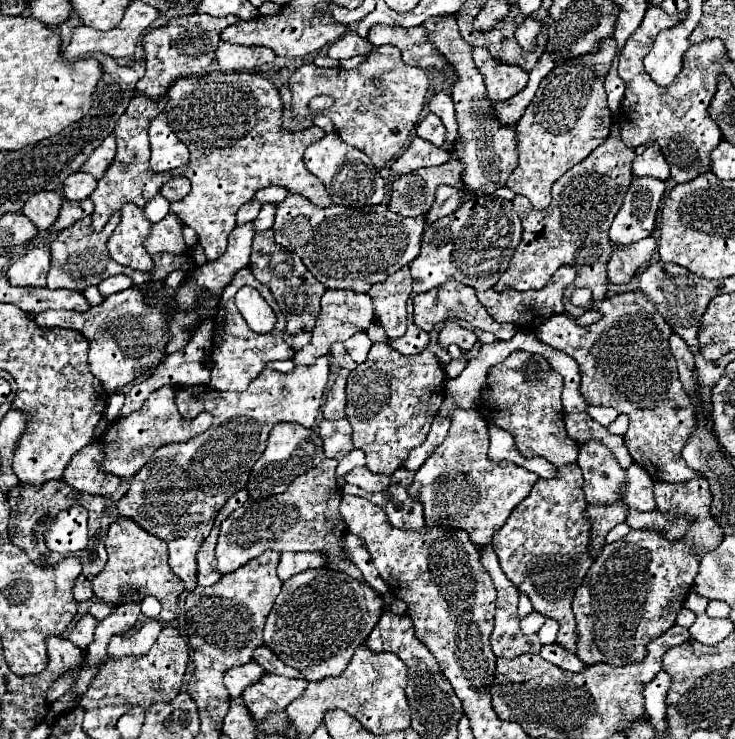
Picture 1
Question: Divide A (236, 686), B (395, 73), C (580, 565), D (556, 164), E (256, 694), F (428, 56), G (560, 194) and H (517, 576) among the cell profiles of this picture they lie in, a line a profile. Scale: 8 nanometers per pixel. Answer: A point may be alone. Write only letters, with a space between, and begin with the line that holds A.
A
B
C H
D
E
F
G

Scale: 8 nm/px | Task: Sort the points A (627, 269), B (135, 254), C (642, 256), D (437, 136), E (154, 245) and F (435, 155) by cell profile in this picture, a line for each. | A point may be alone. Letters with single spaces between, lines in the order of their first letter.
A C
B
D
E
F

